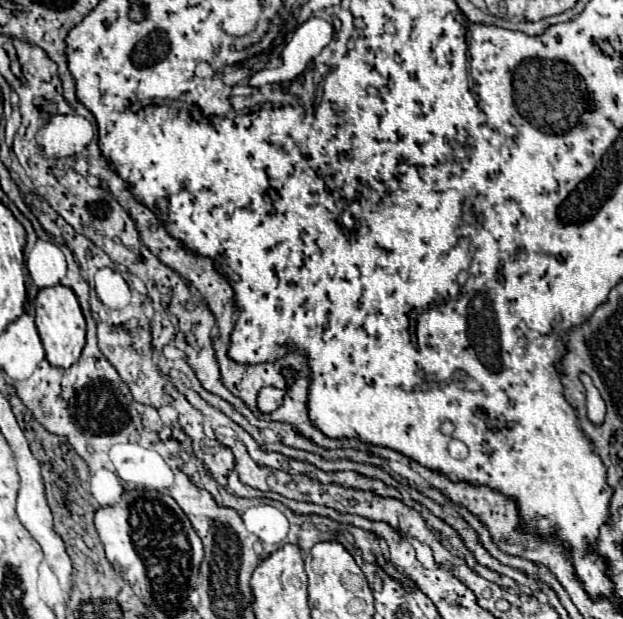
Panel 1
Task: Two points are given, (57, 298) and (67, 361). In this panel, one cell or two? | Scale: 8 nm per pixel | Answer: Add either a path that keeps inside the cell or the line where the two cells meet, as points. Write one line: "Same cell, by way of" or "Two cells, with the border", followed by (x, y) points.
Same cell, by way of (65, 354)

